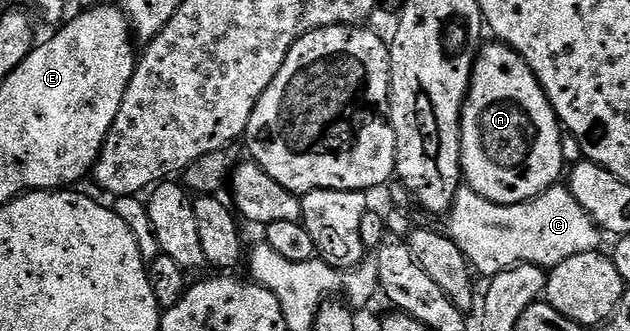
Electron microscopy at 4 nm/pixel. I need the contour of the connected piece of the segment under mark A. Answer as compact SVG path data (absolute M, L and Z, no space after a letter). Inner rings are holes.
M493 41L476 56L469 94L461 109L461 173L468 190L499 205L528 203L554 186L566 170L565 147L561 144L563 128L545 96L545 88L518 51Z

